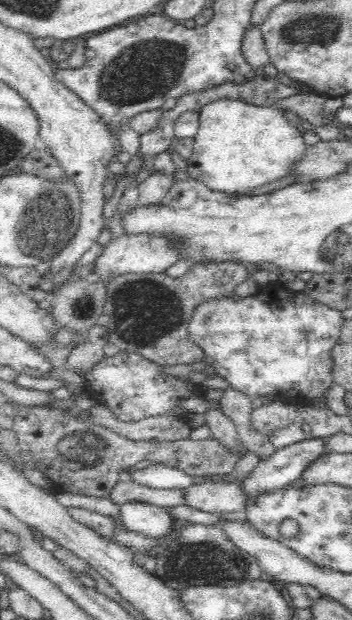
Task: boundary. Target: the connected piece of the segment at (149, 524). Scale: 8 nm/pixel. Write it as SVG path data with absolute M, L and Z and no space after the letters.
M145 502L122 504L120 521L124 528L139 532L154 542L162 542L174 530L174 517L170 515L168 507Z

